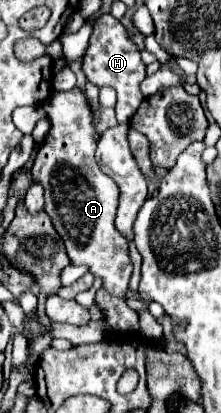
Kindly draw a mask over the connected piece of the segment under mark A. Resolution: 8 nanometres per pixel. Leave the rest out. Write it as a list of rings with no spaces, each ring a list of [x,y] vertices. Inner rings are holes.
[[[72,88],[68,92],[54,92],[50,100],[44,102],[44,110],[50,120],[50,132],[36,152],[32,180],[40,182],[44,188],[46,214],[62,236],[72,264],[88,266],[92,274],[104,280],[102,288],[96,292],[96,302],[106,310],[106,322],[110,328],[122,334],[138,332],[138,314],[124,302],[132,262],[128,258],[126,238],[114,226],[118,186],[108,174],[102,174],[94,160],[98,132],[92,106],[80,88]]]

